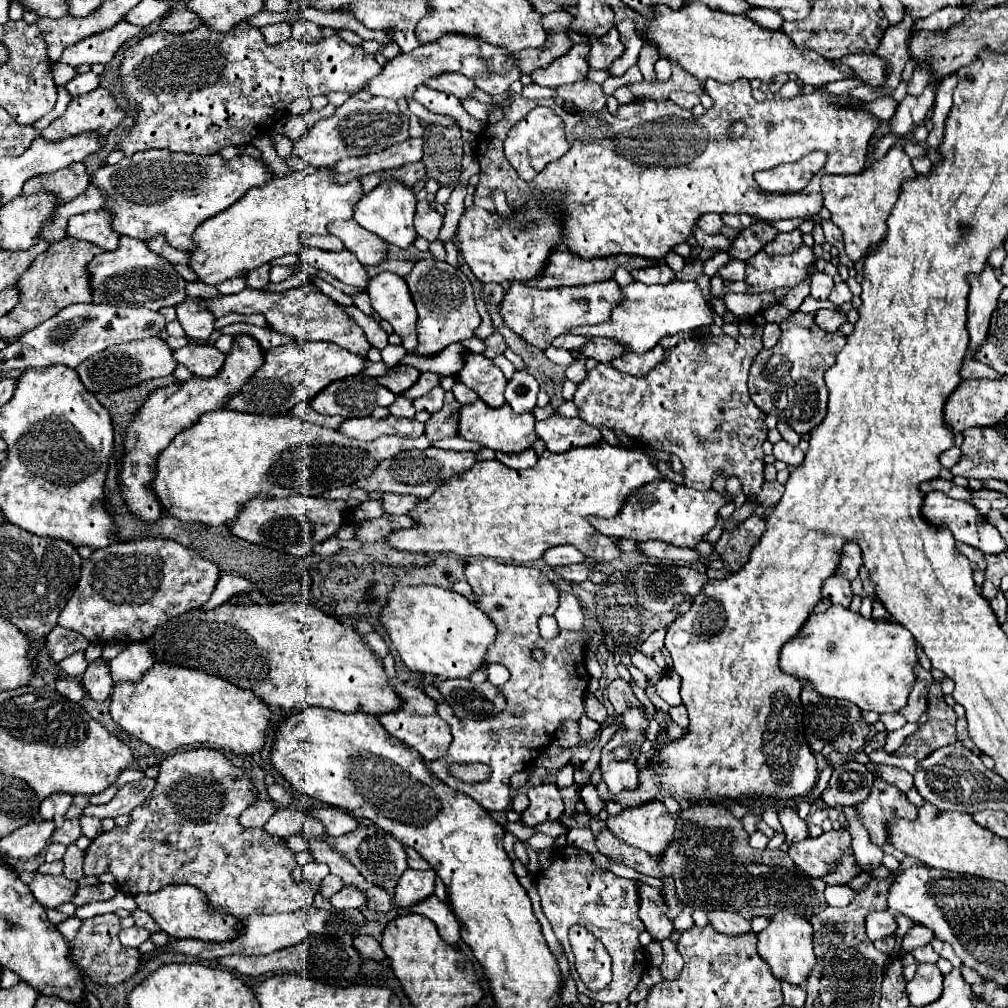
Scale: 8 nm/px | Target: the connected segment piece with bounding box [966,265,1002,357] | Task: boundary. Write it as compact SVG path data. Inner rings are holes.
M986 265L982 275L970 277L968 321L966 321L966 329L970 335L970 345L968 345L968 353L966 353L968 357L974 357L974 353L984 343L984 337L988 335L990 317L996 309L1000 291L1002 291L1002 283L998 281L998 277L994 275L990 265Z

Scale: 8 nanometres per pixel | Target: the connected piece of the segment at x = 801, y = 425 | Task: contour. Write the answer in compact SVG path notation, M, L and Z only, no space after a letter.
M790 313L790 317L780 323L780 331L782 331L780 341L772 349L762 349L750 367L750 375L748 375L750 397L760 411L764 411L766 415L778 417L778 421L788 423L796 433L800 433L800 435L810 433L816 425L822 423L822 419L826 415L828 387L824 383L824 373L836 363L836 355L844 347L846 339L840 333L822 331L812 321L812 315L808 315L808 313Z

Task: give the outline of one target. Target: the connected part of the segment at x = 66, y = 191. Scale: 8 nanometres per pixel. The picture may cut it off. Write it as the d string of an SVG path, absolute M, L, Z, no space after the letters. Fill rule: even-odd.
M72 163L64 169L58 169L56 173L28 179L24 183L22 193L32 195L32 193L38 193L38 191L50 191L58 197L60 203L68 203L76 195L84 193L88 183L90 183L90 175L88 175L86 167L82 163Z

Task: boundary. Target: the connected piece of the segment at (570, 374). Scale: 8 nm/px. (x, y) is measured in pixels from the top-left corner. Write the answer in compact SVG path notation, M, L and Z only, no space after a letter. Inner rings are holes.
M578 355L578 357L572 361L572 365L566 369L566 377L568 377L570 381L574 381L574 383L584 381L584 377L586 377L586 357L584 357L584 355Z

